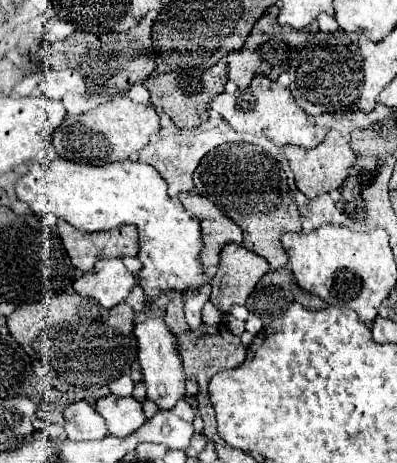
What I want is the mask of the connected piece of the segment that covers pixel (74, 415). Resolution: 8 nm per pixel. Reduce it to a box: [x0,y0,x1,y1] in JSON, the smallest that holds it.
[64,402,106,440]

